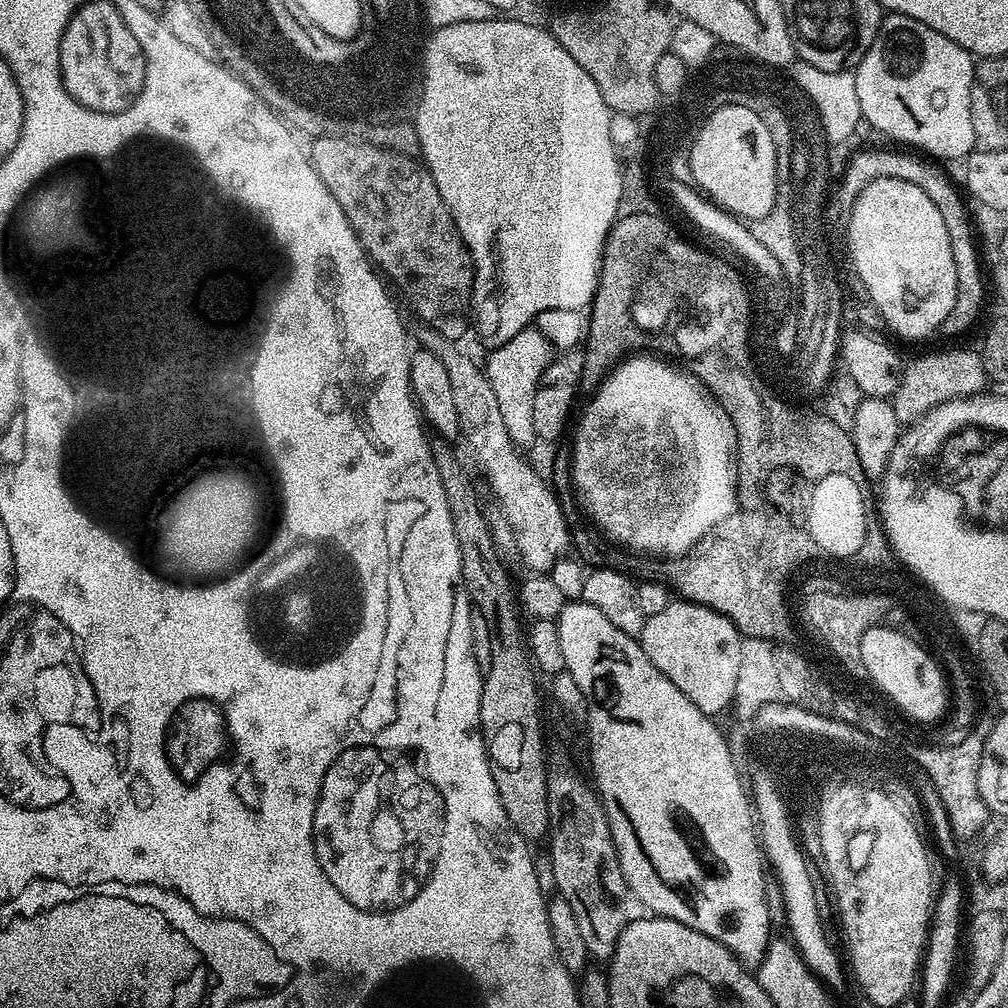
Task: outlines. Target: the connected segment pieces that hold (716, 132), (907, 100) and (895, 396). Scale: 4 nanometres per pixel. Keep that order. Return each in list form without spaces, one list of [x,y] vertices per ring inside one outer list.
[[[724,105],[709,111],[706,117],[709,120],[701,126],[700,133],[697,131],[693,135],[691,147],[686,152],[688,168],[696,179],[695,187],[713,203],[744,222],[770,214],[777,193],[777,153],[774,138],[770,138],[770,130],[766,130],[766,122],[760,117],[759,111],[744,106]]]
[[[897,12],[885,15],[880,22],[880,29],[874,38],[874,42],[866,50],[866,54],[860,63],[855,65],[854,75],[856,85],[858,86],[858,102],[860,103],[860,115],[870,122],[870,126],[878,129],[884,138],[889,141],[901,140],[904,144],[913,144],[921,153],[927,154],[929,157],[941,156],[944,160],[963,161],[968,153],[976,148],[976,139],[974,138],[974,125],[970,123],[970,90],[976,83],[976,65],[971,52],[968,52],[962,46],[958,46],[958,42],[954,42],[950,38],[946,38],[946,34],[938,34],[938,30],[930,30],[930,26],[926,26],[922,22],[918,22],[909,16],[903,16]]]
[[[948,348],[945,352],[928,352],[917,360],[907,361],[900,377],[900,385],[896,387],[890,399],[894,414],[901,425],[915,424],[920,417],[926,415],[934,406],[959,396],[974,396],[985,391],[984,384],[989,378],[984,373],[979,351],[968,348]]]

